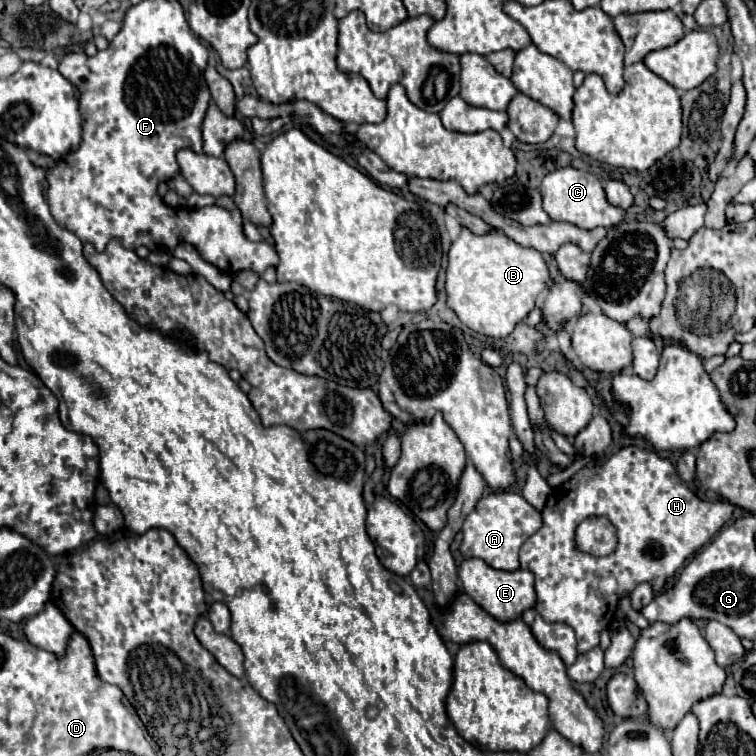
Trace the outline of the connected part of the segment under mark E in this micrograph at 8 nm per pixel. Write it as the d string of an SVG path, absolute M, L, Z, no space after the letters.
M466 558L458 566L458 578L462 582L462 590L488 614L494 618L500 618L502 622L508 622L512 618L518 618L526 608L532 608L536 604L536 592L534 592L534 574L530 570L496 570L488 566L482 558Z

